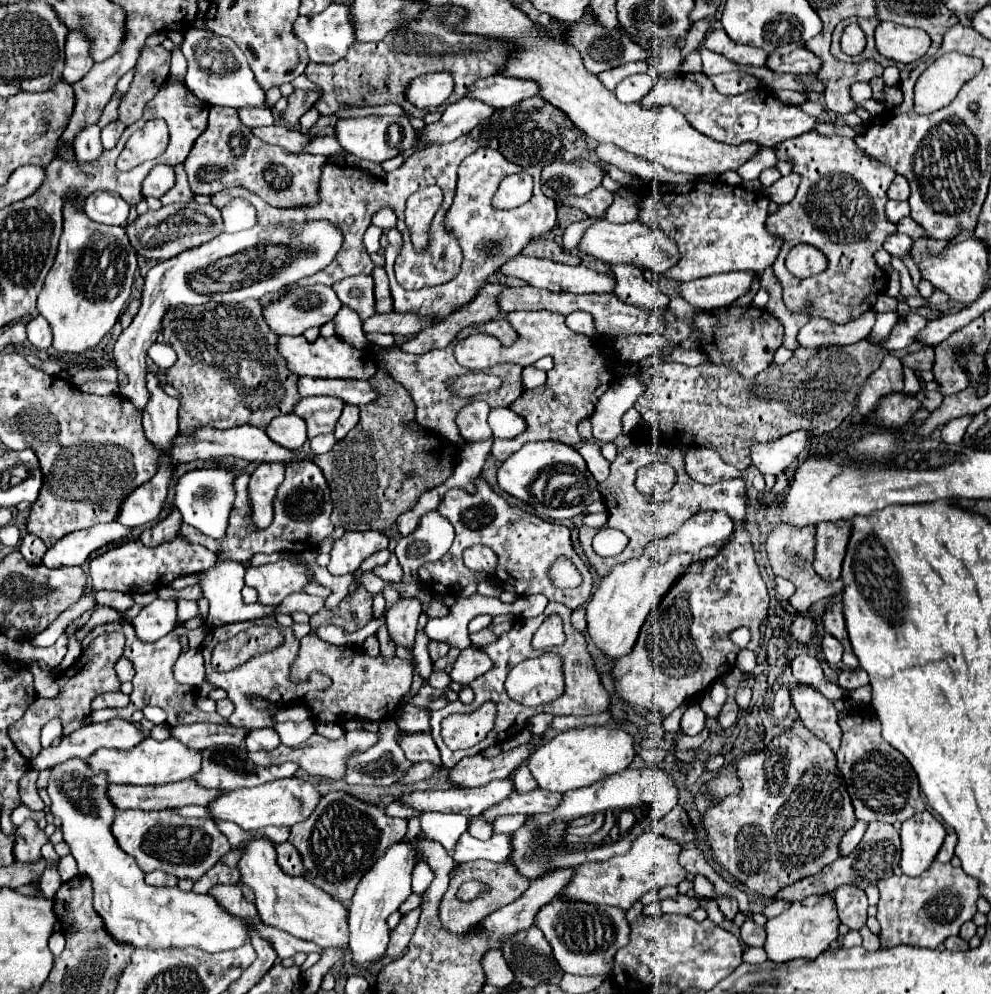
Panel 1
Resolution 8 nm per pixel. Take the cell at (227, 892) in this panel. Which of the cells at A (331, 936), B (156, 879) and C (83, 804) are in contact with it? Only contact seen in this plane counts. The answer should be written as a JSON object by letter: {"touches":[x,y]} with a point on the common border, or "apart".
{"A":{"touches":[256,908]},"B":"apart","C":{"touches":[226,909]}}

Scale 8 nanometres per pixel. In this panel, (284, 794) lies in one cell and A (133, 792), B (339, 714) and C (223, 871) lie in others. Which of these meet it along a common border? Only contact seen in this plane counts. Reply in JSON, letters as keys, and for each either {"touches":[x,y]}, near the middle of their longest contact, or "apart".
{"A":{"touches":[214,798]},"B":"apart","C":"apart"}

